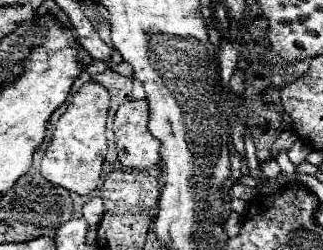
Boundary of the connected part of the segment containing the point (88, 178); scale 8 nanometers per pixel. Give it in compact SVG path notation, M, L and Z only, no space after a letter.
M89 80L79 88L79 92L73 96L73 102L57 120L51 144L43 154L41 174L45 176L45 180L63 186L71 192L77 192L81 196L87 196L93 190L97 190L101 168L107 156L105 122L107 122L109 104L111 104L111 96L103 84Z

